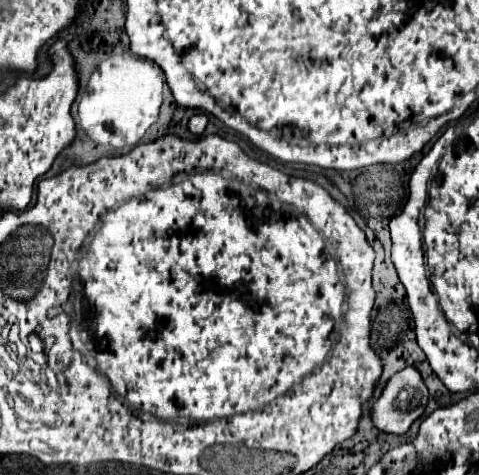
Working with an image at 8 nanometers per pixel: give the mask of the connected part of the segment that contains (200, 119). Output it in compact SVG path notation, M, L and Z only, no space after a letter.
M194 115L192 119L190 119L190 123L188 123L188 129L190 129L190 133L192 135L202 135L204 133L204 129L206 129L206 123L208 123L208 119L206 119L206 115Z

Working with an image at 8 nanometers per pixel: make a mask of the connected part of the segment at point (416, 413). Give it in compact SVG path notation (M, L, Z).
M406 367L406 369L398 371L396 375L392 375L386 381L386 387L382 389L382 395L370 407L370 419L372 419L376 429L380 429L384 433L402 435L424 413L426 403L428 403L428 389L426 389L420 373L414 367Z

